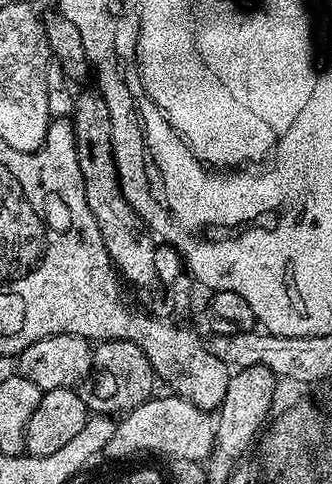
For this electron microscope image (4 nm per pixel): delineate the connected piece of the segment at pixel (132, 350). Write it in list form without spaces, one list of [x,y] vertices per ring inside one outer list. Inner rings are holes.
[[[99,341],[93,350],[92,376],[80,386],[82,398],[91,414],[125,415],[137,405],[150,400],[155,392],[156,378],[139,345],[131,341]]]

